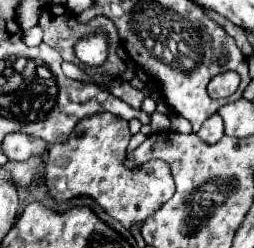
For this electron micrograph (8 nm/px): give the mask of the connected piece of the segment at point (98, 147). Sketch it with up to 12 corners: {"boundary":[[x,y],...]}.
{"boundary":[[113,113],[81,119],[51,145],[57,201],[91,195],[127,229],[175,193],[152,159],[125,167],[131,133]]}

